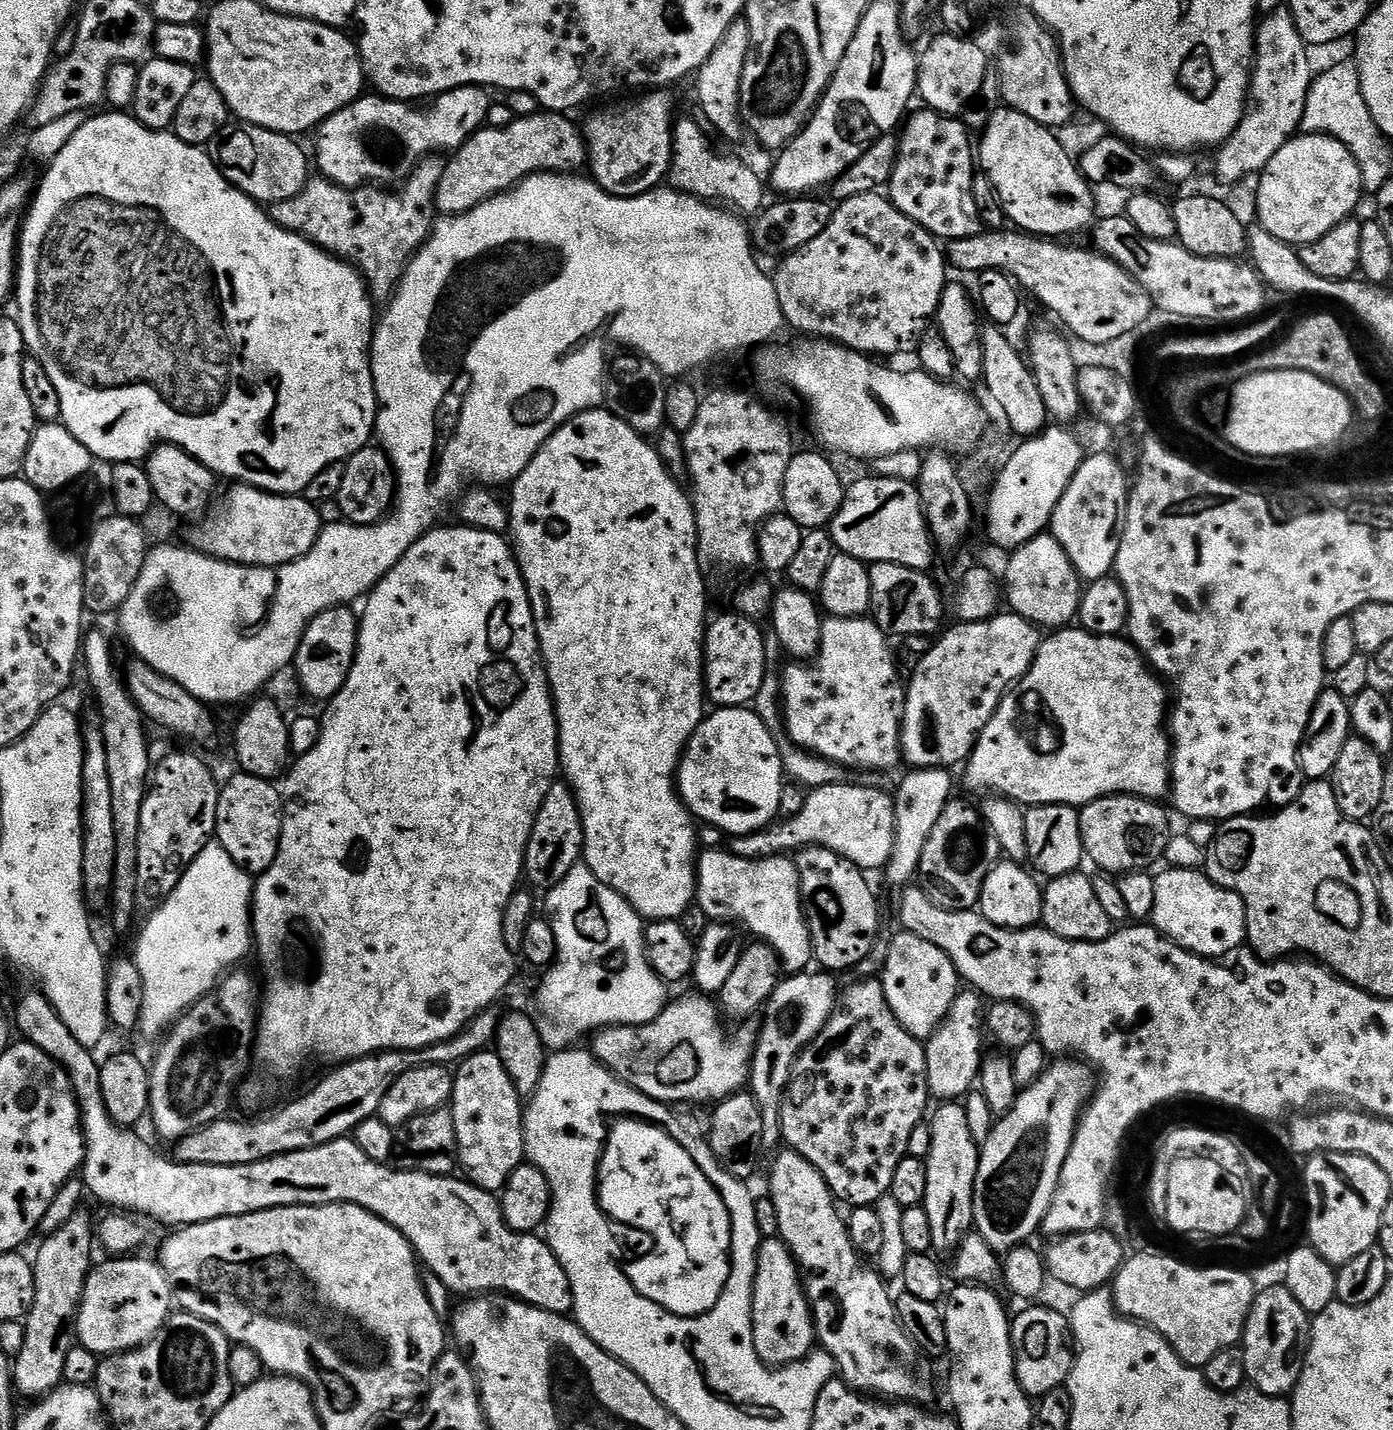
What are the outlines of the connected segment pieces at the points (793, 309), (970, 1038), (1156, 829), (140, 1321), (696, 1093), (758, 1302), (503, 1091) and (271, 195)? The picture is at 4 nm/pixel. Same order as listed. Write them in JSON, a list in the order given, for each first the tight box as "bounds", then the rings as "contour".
[{"bounds":[772,191,946,358],"contour":[[[879,191],[839,201],[826,230],[798,251],[789,252],[777,264],[780,265],[774,271],[772,281],[778,294],[778,306],[782,306],[784,322],[789,329],[797,328],[808,338],[823,338],[844,348],[862,350],[864,355],[873,358],[892,356],[896,352],[894,345],[876,344],[875,338],[868,333],[880,308],[884,311],[885,334],[904,336],[906,343],[915,345],[939,310],[939,300],[946,285],[945,249],[941,241],[918,226],[918,222],[906,218],[906,214]]]},{"bounds":[924,991,986,1102],"contour":[[[960,991],[954,998],[954,1006],[950,1006],[946,1018],[941,1022],[939,1030],[928,1037],[924,1053],[928,1094],[933,1101],[956,1102],[973,1091],[980,1074],[982,1053],[985,1051],[983,1048],[984,1040],[986,1041],[986,1020],[982,1015],[985,1008],[985,1001],[979,992]]]},{"bounds":[1079,796,1174,874],"contour":[[[1104,796],[1083,805],[1079,814],[1085,857],[1093,860],[1104,874],[1151,869],[1151,864],[1163,857],[1166,842],[1174,832],[1174,828],[1168,825],[1169,809],[1164,809],[1164,806],[1155,800],[1143,800],[1140,796]]]},{"bounds":[74,1258,174,1358],"contour":[[[140,1258],[105,1259],[105,1264],[97,1263],[85,1278],[80,1306],[74,1319],[74,1336],[79,1347],[90,1350],[97,1358],[133,1352],[149,1344],[174,1311],[174,1289],[164,1273],[164,1267],[155,1259],[136,1259]]]},{"bounds":[591,995,757,1106],"contour":[[[695,995],[665,1004],[658,1018],[649,1024],[621,1024],[600,1029],[591,1037],[592,1055],[625,1084],[652,1100],[672,1106],[711,1105],[733,1096],[747,1085],[748,1075],[752,1072],[757,1025],[745,1023],[737,1027],[740,1029],[733,1036],[728,1036],[717,1005],[713,1001],[712,1005],[707,995]]]},{"bounds":[752,1238,817,1366],"contour":[[[779,1238],[765,1239],[760,1245],[752,1291],[752,1333],[758,1358],[769,1366],[797,1363],[805,1359],[817,1343],[816,1323],[812,1320],[808,1295],[804,1293],[800,1266]]]},{"bounds":[450,1050,525,1194],"contour":[[[494,1050],[475,1052],[460,1061],[452,1081],[450,1111],[454,1118],[456,1154],[463,1175],[493,1194],[499,1193],[520,1164],[525,1163],[524,1110],[502,1058]]]},{"bounds":[206,122,310,206],"contour":[[[229,122],[207,145],[206,151],[216,163],[216,169],[228,179],[232,187],[261,205],[271,206],[279,200],[292,200],[310,179],[309,157],[308,160],[304,157],[303,150],[296,143],[293,137],[271,132],[262,126]]]}]

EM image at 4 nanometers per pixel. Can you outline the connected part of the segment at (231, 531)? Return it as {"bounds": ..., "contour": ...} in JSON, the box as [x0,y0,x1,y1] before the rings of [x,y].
{"bounds":[190,482,322,568],"contour":[[[239,482],[231,487],[193,530],[190,544],[197,552],[229,560],[231,564],[276,568],[302,558],[315,546],[322,527],[315,503],[304,499],[303,495],[279,496]]]}

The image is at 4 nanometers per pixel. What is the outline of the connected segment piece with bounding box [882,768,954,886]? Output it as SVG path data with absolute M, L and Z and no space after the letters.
M912 768L904 776L904 781L894 791L896 802L896 837L894 851L882 875L892 884L908 886L917 879L920 870L922 850L926 850L926 838L934 830L934 822L942 818L948 801L953 799L953 773L946 768Z

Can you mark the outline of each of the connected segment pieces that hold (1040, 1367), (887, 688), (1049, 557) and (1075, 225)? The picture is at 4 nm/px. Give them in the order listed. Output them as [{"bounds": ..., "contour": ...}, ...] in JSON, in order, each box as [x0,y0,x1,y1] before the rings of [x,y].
[{"bounds":[1011,1306,1074,1398],"contour":[[[1028,1306],[1025,1312],[1020,1312],[1017,1316],[1013,1315],[1011,1317],[1011,1328],[1012,1328],[1012,1342],[1013,1342],[1013,1353],[1016,1355],[1016,1374],[1017,1380],[1022,1386],[1022,1390],[1029,1396],[1030,1398],[1039,1398],[1041,1396],[1045,1396],[1046,1394],[1050,1394],[1050,1390],[1054,1390],[1055,1388],[1063,1388],[1068,1383],[1068,1375],[1072,1373],[1072,1361],[1074,1359],[1074,1341],[1072,1339],[1072,1326],[1067,1315],[1064,1316],[1060,1312],[1055,1312],[1052,1308],[1032,1308],[1036,1306]]]},{"bounds":[782,616,906,772],"contour":[[[834,616],[823,621],[820,629],[820,648],[811,662],[792,662],[783,669],[782,711],[785,730],[790,739],[803,751],[813,753],[822,759],[838,763],[844,768],[855,770],[861,768],[864,772],[888,772],[896,763],[901,763],[900,724],[904,720],[904,697],[906,684],[900,681],[900,672],[896,669],[896,660],[892,657],[892,648],[888,645],[889,637],[879,627],[875,619],[864,616]]]},{"bounds":[1002,534,1082,630],"contour":[[[1041,534],[1030,538],[1030,542],[1009,556],[1012,557],[1004,568],[1004,584],[1002,580],[1003,591],[1008,591],[1008,604],[1012,607],[1009,609],[1041,630],[1059,630],[1071,625],[1080,611],[1082,581],[1060,543],[1051,534]]]},{"bounds":[978,106,1096,238],"contour":[[[1000,106],[1000,109],[988,120],[984,128],[984,137],[978,144],[978,164],[983,175],[987,176],[996,192],[996,199],[1004,208],[1005,217],[1012,220],[1022,233],[1035,237],[1066,238],[1071,232],[1091,229],[1096,216],[1096,200],[1092,197],[1093,185],[1089,184],[1081,174],[1077,161],[1068,157],[1066,149],[1051,128],[1044,128],[1038,122],[1026,118],[1026,114],[1016,112],[1013,108]]]}]

